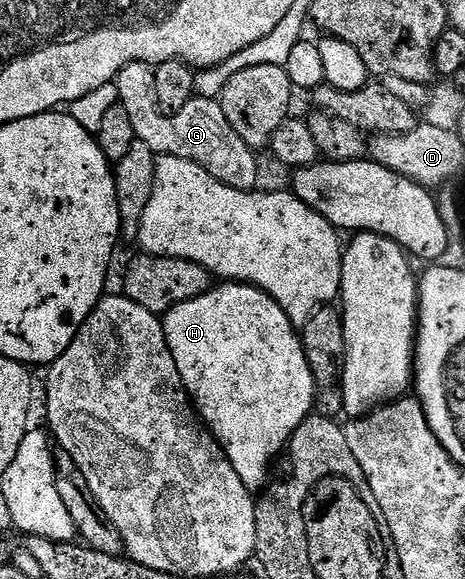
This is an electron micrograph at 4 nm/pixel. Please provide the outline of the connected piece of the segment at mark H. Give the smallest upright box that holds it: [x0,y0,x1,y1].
[163,283,316,495]

